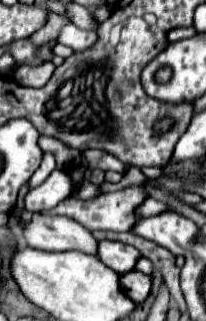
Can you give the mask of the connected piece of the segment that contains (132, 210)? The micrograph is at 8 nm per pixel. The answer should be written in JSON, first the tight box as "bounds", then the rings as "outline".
{"bounds":[48,185,148,233],"outline":[[[128,185],[124,189],[118,189],[114,193],[104,193],[104,195],[98,195],[94,199],[88,199],[88,201],[82,201],[82,199],[76,199],[76,197],[68,197],[66,201],[62,201],[56,209],[52,209],[48,213],[72,217],[80,225],[84,225],[88,231],[98,231],[98,229],[116,231],[116,233],[118,231],[132,231],[132,227],[140,219],[140,215],[136,215],[136,209],[144,203],[146,197],[148,197],[148,193],[146,193],[144,185]]]}

